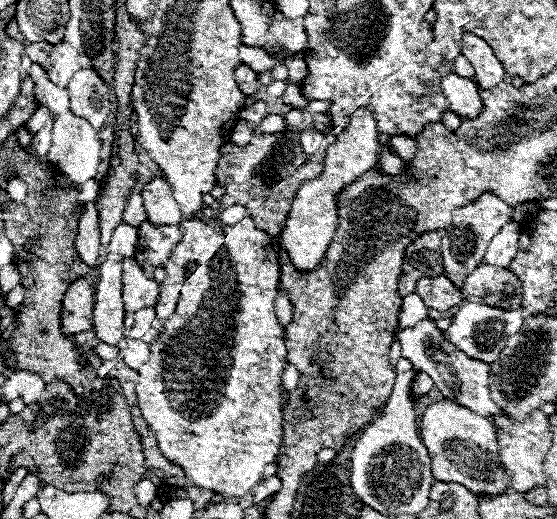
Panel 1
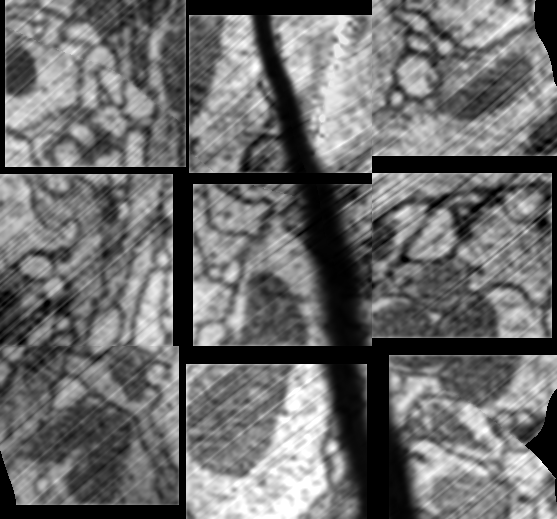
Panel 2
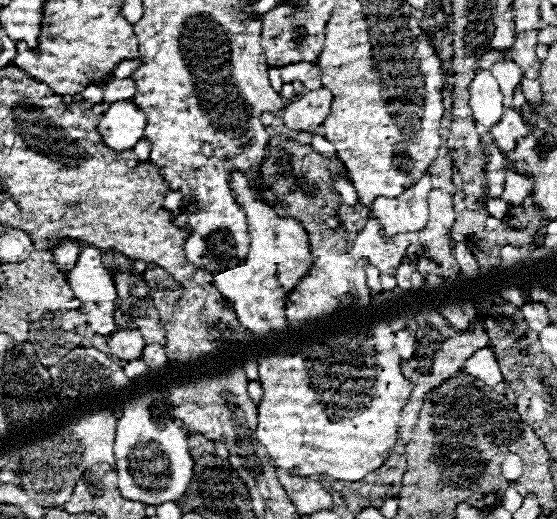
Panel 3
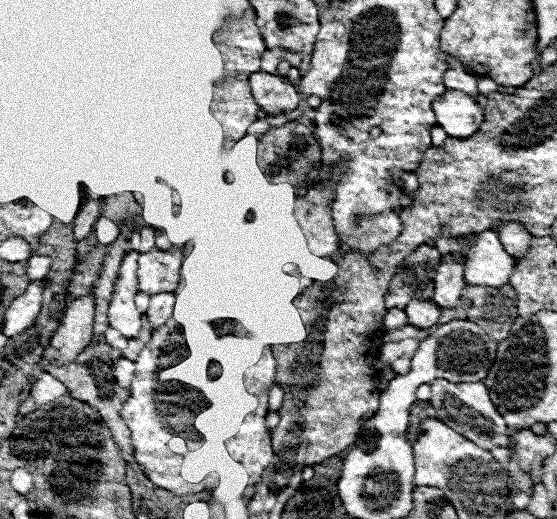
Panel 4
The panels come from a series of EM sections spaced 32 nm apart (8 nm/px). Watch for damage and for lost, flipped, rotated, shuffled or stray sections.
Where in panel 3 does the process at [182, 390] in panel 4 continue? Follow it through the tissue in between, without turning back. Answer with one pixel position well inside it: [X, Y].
[332, 389]

